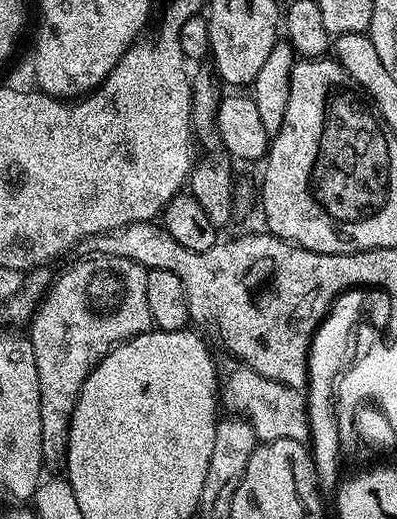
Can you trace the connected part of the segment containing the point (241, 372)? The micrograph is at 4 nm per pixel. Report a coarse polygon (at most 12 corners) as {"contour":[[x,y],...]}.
{"contour":[[236,367],[224,411],[258,441],[310,439],[306,393]]}

